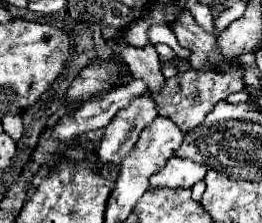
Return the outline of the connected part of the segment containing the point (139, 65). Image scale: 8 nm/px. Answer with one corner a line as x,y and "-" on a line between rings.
113,40
113,48
115,46
121,58
127,62
127,68
131,70
133,78
141,78
151,92
159,94
165,86
165,76
161,74
161,62
155,48
149,44
143,48
135,48
127,46
125,42
119,44
119,40

